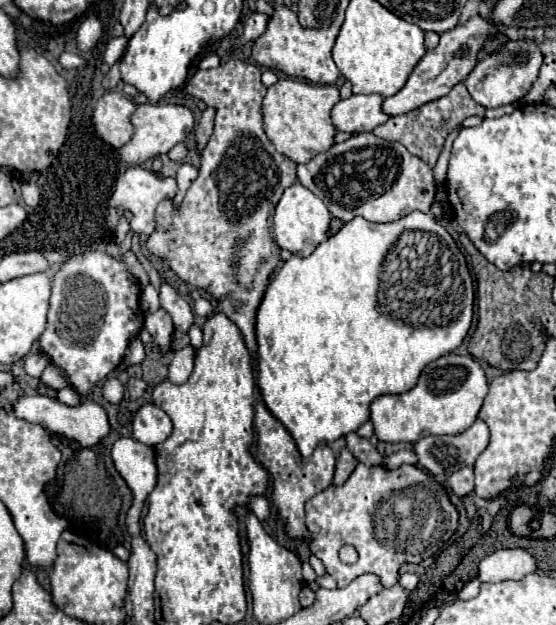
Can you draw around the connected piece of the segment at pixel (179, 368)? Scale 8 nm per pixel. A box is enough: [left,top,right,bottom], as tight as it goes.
[168,346,196,385]

